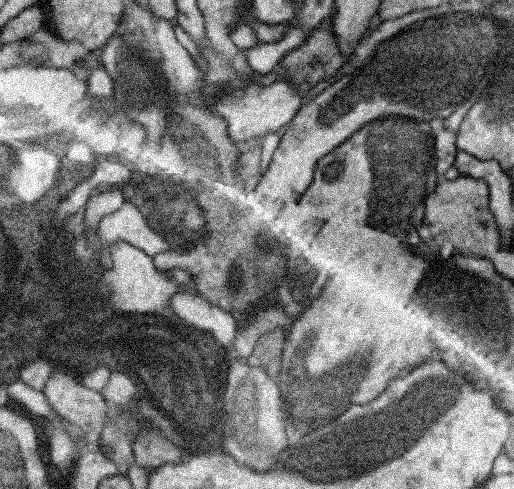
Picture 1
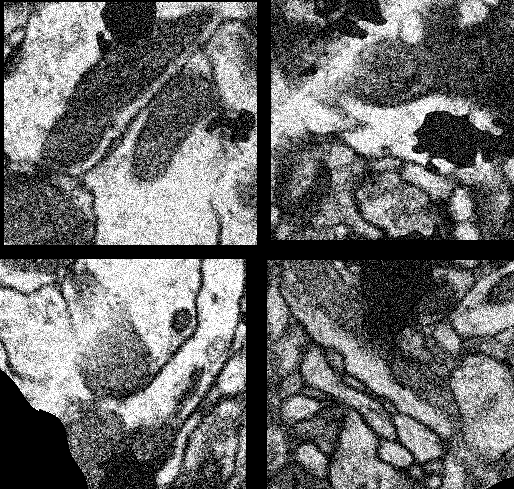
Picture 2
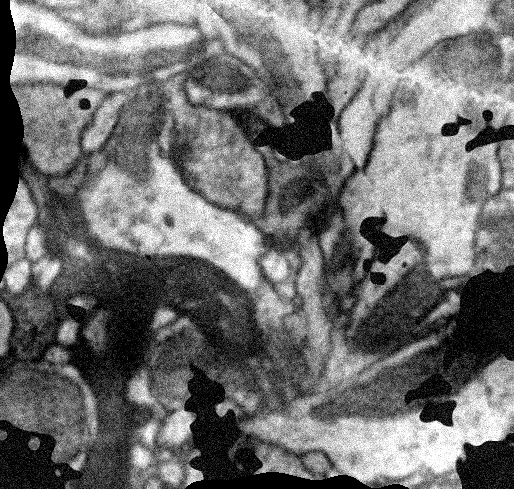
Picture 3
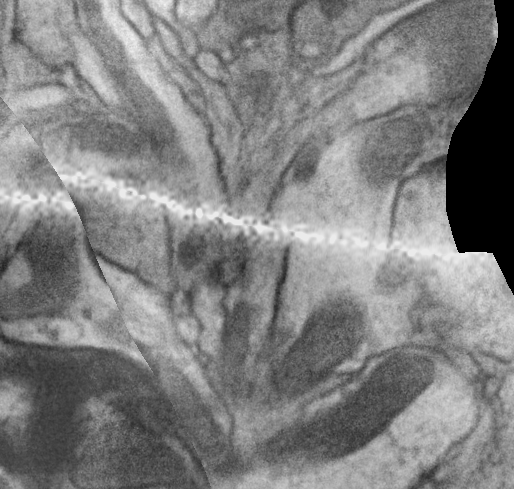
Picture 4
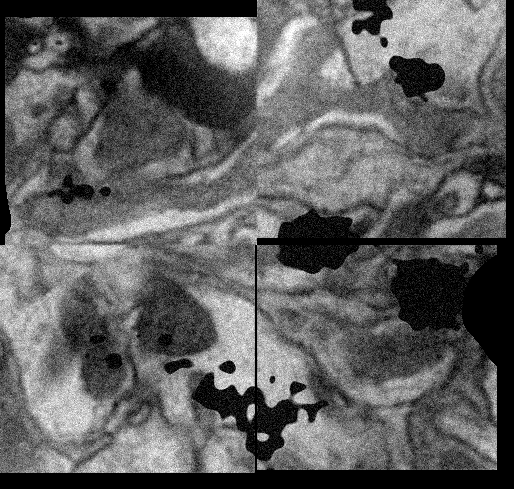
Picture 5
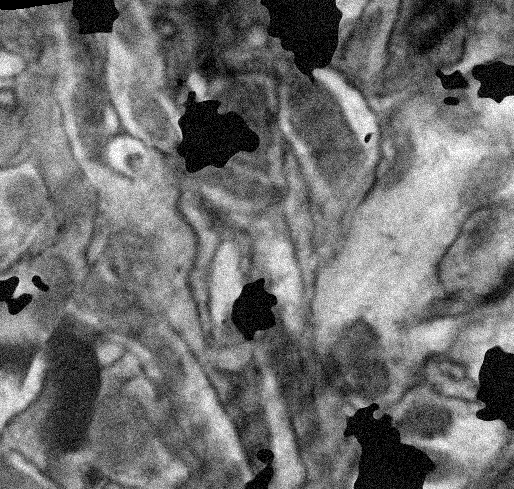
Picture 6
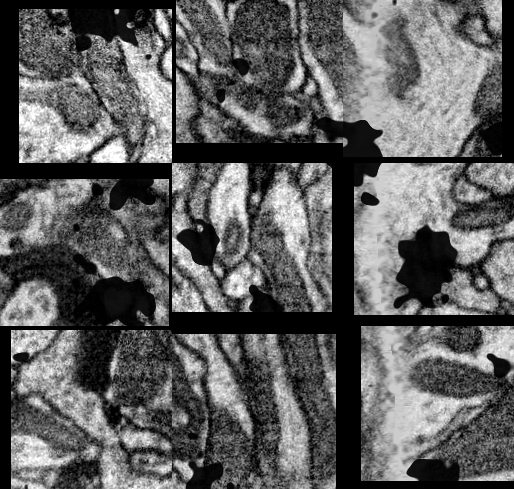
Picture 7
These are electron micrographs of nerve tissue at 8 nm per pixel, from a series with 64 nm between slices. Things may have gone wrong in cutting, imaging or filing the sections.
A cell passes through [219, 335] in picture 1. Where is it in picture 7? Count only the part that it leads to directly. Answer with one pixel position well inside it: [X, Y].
[239, 283]

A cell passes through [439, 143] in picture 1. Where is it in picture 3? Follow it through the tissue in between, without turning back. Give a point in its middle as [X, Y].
[510, 44]

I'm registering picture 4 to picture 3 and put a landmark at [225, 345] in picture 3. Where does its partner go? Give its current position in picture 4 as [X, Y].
[146, 436]

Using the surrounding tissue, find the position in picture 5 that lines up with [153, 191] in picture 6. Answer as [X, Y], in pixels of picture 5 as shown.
[388, 186]

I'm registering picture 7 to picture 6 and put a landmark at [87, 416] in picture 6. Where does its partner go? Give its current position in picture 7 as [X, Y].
[107, 356]

